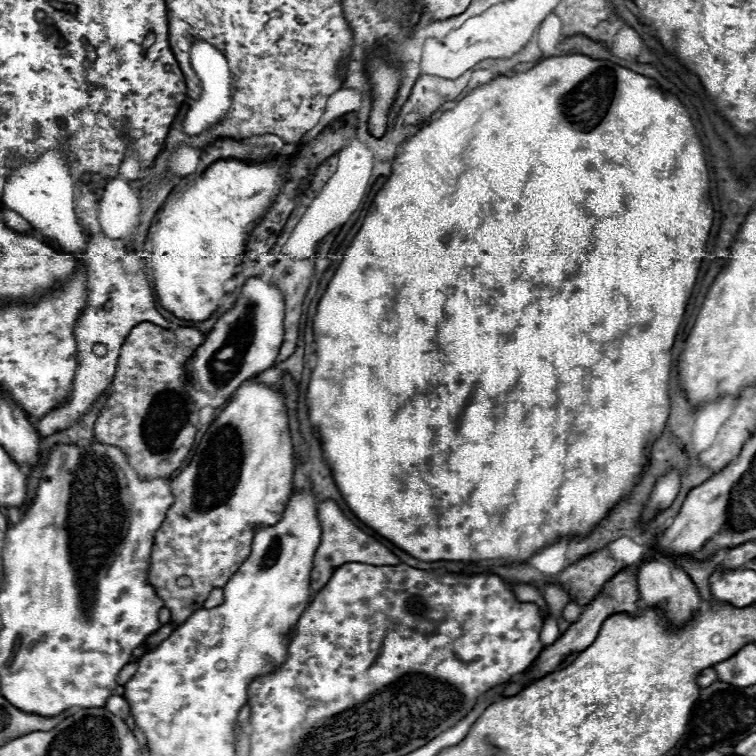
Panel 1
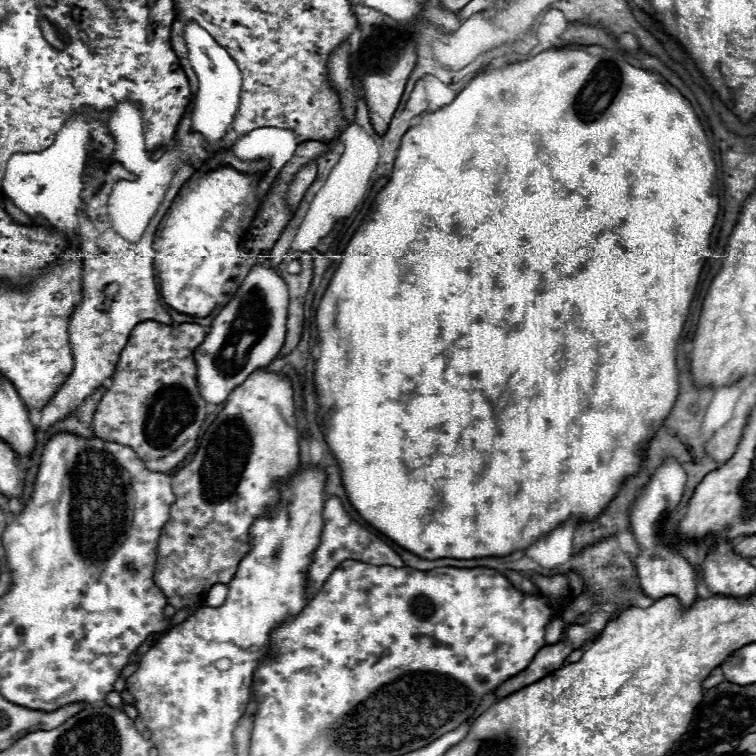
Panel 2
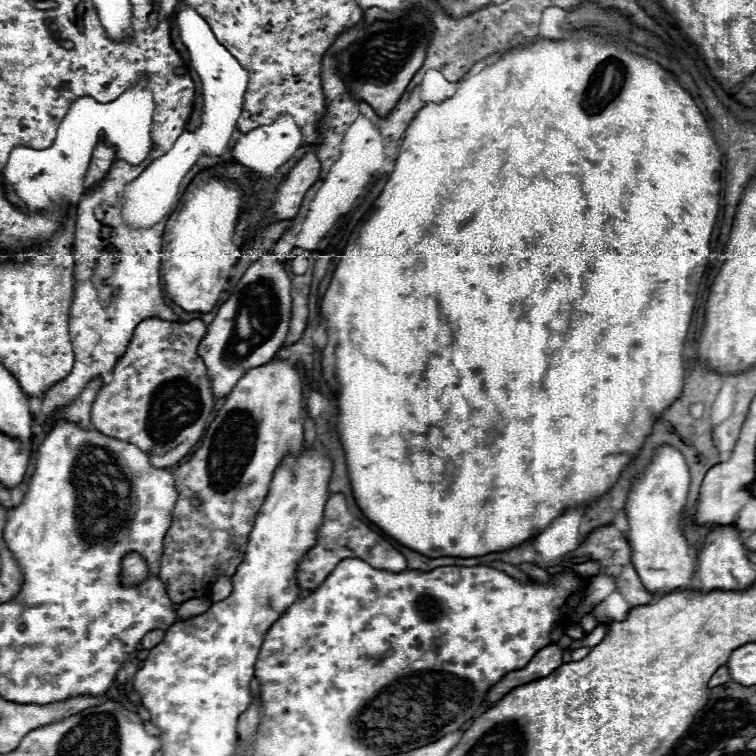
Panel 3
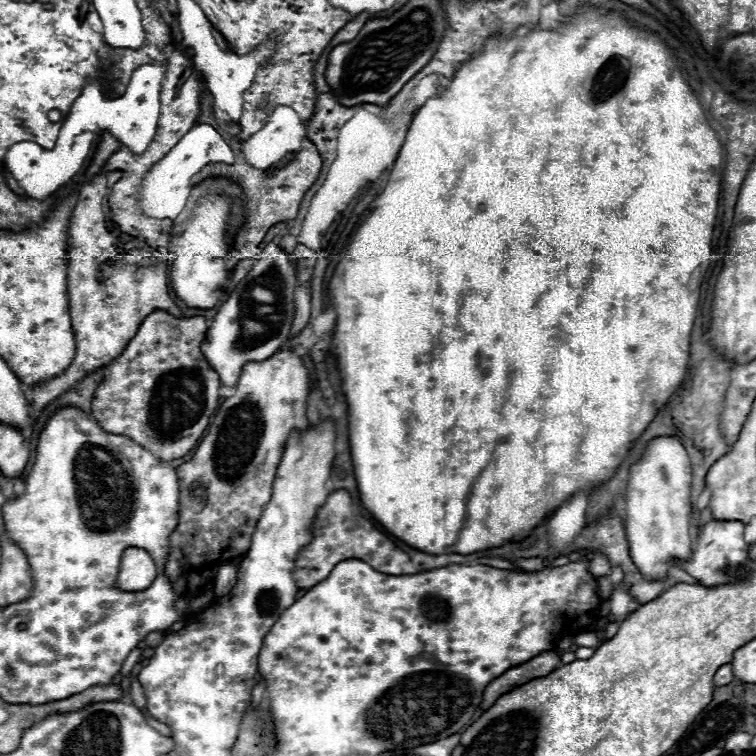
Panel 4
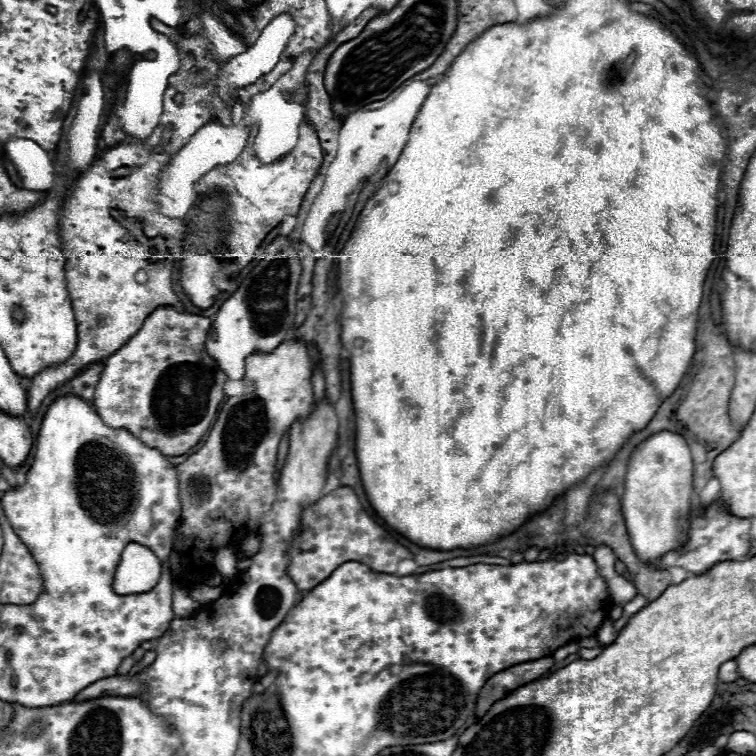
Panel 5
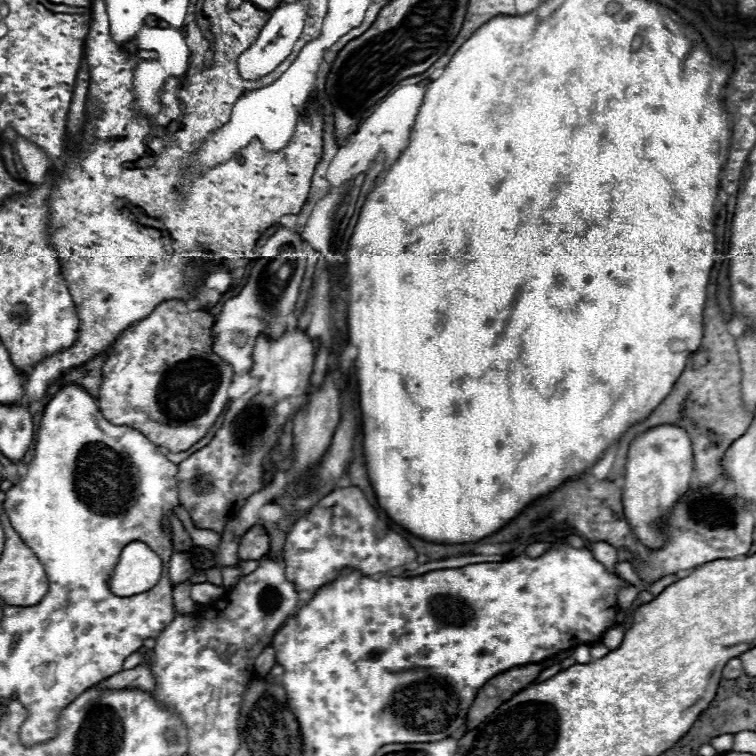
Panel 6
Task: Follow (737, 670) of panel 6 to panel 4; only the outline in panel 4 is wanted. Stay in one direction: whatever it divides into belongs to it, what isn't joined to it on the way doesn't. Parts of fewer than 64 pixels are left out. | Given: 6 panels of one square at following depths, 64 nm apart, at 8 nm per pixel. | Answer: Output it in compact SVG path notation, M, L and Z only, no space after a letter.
M724 664L718 668L718 672L714 674L714 686L720 686L720 684L730 684L734 680L734 674L732 674L732 666L730 664Z

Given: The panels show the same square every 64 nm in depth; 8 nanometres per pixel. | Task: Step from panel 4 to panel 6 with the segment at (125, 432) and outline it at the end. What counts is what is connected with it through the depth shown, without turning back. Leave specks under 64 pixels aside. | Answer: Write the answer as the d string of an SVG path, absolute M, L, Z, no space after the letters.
M168 300L168 302L162 302L156 306L156 310L146 316L144 320L136 322L134 326L130 326L118 340L116 344L112 346L110 350L110 356L106 358L104 362L104 368L102 368L102 384L100 384L100 392L98 392L98 408L100 412L104 414L104 418L112 424L124 424L124 426L130 426L130 428L136 428L140 434L144 434L152 444L160 446L160 448L166 448L168 452L184 452L188 448L192 448L198 440L202 440L206 436L206 432L212 428L212 424L216 422L216 418L220 416L220 412L224 410L224 406L228 404L228 388L230 388L230 382L234 378L234 372L232 368L222 362L214 352L212 352L212 330L214 326L214 316L204 312L204 310L194 310L190 312L186 308L186 302L180 302L180 300Z

